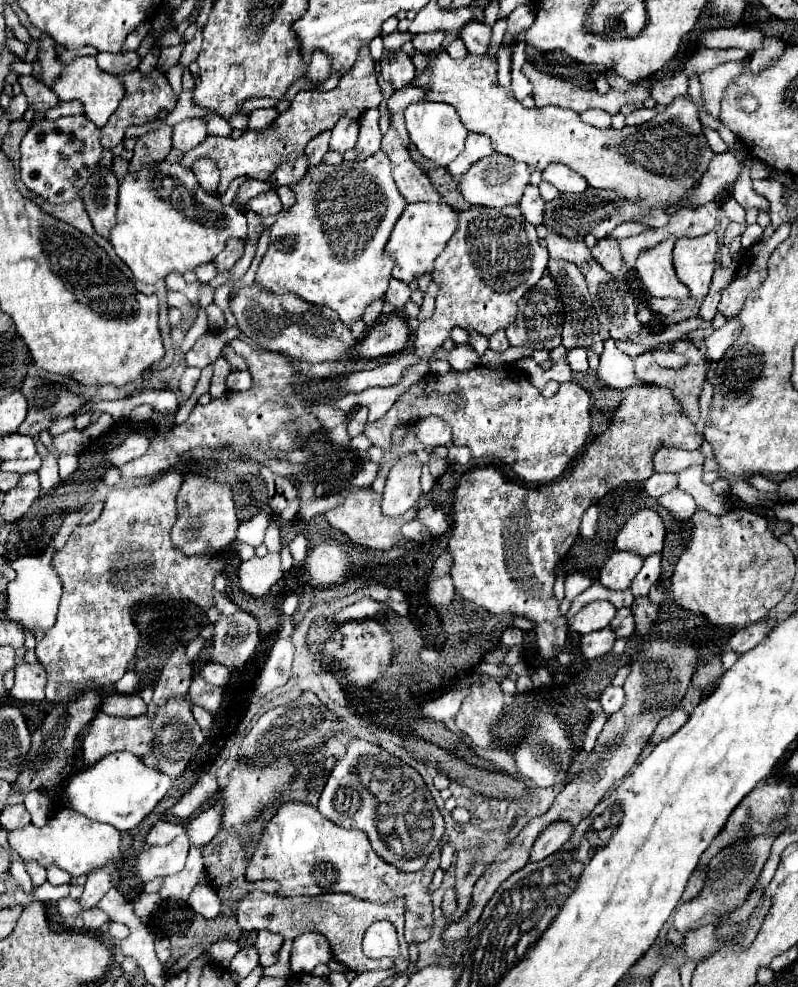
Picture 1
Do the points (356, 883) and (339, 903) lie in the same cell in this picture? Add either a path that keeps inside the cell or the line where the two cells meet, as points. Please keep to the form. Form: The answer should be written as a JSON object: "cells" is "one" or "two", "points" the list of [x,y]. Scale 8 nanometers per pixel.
{"cells":"two","points":[[285,897],[344,892],[352,894],[361,900],[370,900],[376,903],[387,903],[394,899],[405,899],[406,907]]}

